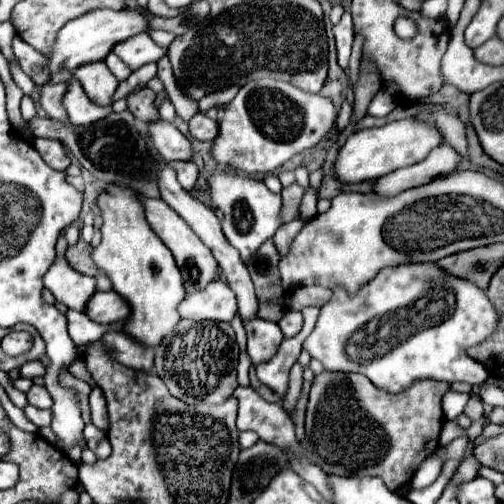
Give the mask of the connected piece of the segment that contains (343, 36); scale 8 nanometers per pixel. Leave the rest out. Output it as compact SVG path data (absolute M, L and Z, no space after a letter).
M345 11L345 15L339 21L339 25L333 27L333 33L335 33L335 39L337 39L339 65L343 69L347 69L349 55L351 55L351 45L353 45L353 37L355 37L355 29L353 29L353 21L351 21L351 13L349 11Z

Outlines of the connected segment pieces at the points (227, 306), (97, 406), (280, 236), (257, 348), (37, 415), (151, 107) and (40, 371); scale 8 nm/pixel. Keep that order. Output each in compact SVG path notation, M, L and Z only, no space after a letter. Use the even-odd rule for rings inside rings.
M217 279L203 291L187 293L186 289L179 311L185 319L193 321L231 321L237 313L237 297L225 281Z
M93 387L91 389L91 395L89 395L89 407L91 407L91 421L93 425L107 433L107 427L109 427L109 419L107 419L107 403L99 391L99 387Z
M296 219L281 226L273 237L273 241L281 257L289 252L289 245L295 235L302 229L304 223ZM293 236L293 237L292 237Z
M251 319L243 325L247 331L247 353L251 355L253 365L269 361L283 341L279 325L265 319Z
M27 405L25 415L27 415L27 419L29 419L31 423L35 423L37 427L49 427L49 425L51 425L51 409L37 409L37 407Z
M143 87L139 89L137 93L131 93L127 97L127 109L143 123L149 123L149 121L155 121L159 119L159 111L155 111L155 93L149 89L149 87Z
M29 361L20 370L20 376L43 376L44 374L45 366L41 361Z

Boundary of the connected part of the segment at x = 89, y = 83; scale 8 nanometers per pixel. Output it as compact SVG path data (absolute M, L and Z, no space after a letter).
M105 61L99 63L85 63L73 71L73 79L81 83L87 97L97 105L111 105L111 97L119 85L115 75L107 69Z

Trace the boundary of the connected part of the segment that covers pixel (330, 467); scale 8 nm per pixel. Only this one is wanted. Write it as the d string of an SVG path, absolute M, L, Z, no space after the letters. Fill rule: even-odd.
M323 371L313 381L307 413L305 413L305 443L313 443L315 447L313 449L305 447L305 451L319 455L321 469L329 475L379 477L391 491L397 491L399 487L407 485L413 473L417 471L417 467L437 451L439 431L445 421L441 399L447 391L449 385L443 381L419 379L419 383L413 383L407 391L401 391L399 395L391 395L389 391L375 387L365 375Z

